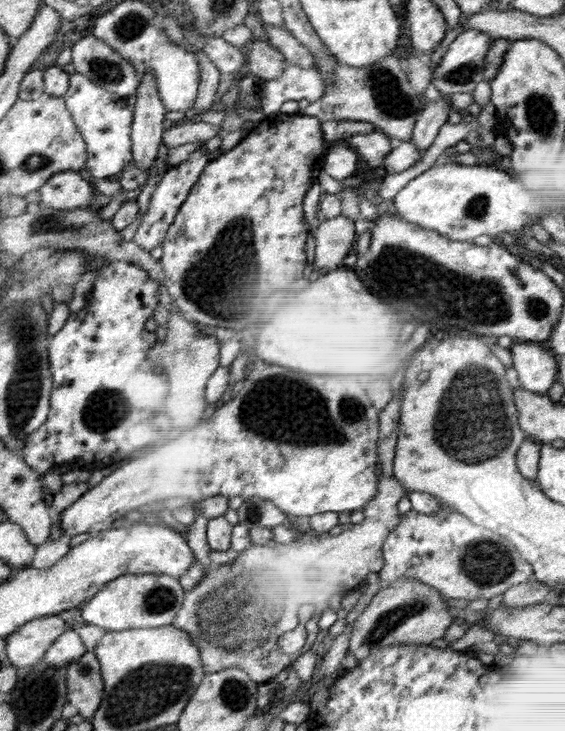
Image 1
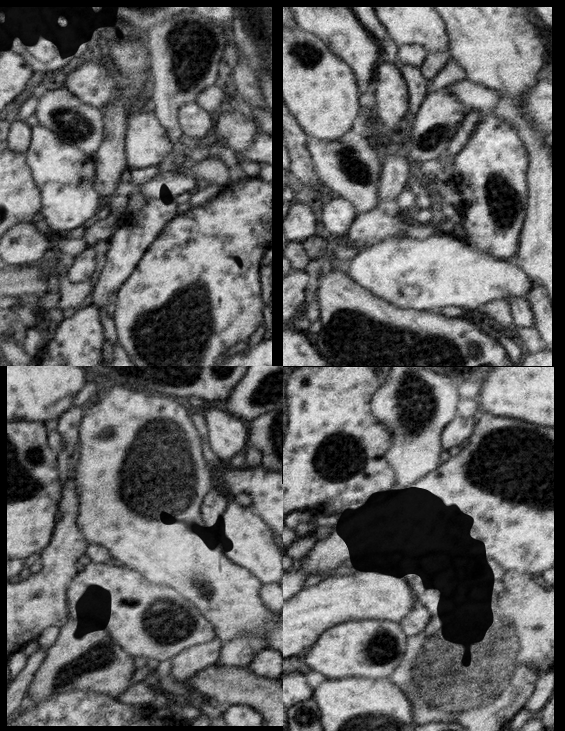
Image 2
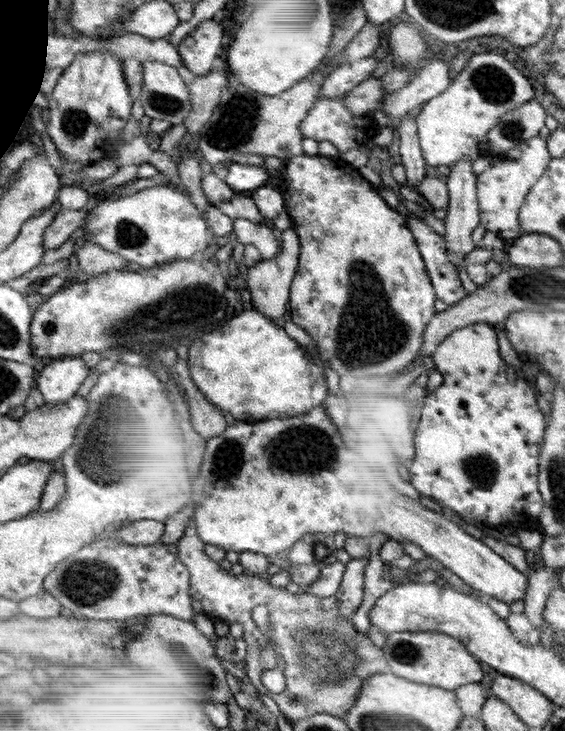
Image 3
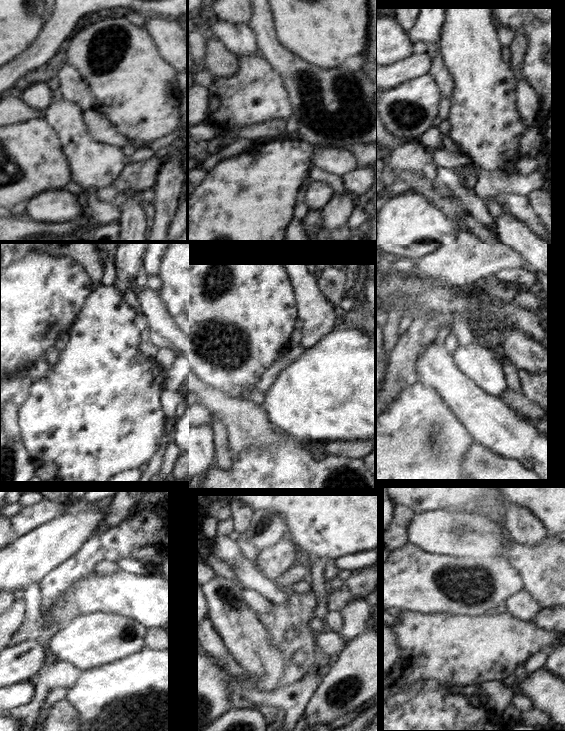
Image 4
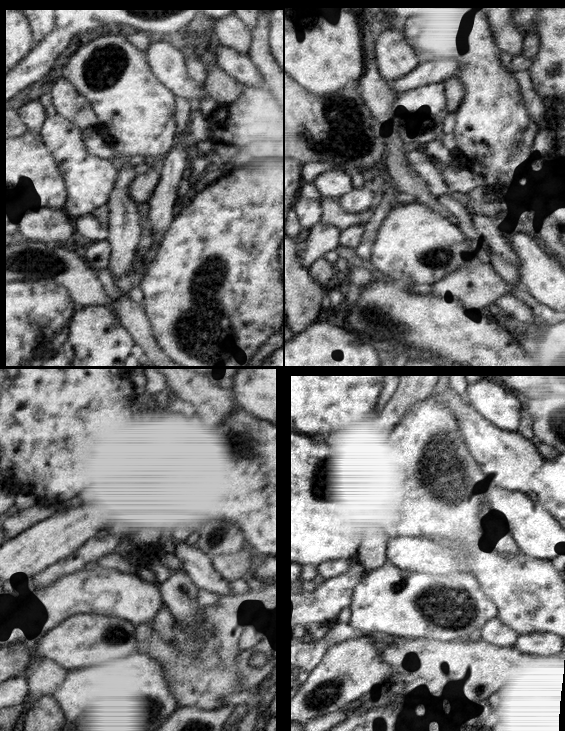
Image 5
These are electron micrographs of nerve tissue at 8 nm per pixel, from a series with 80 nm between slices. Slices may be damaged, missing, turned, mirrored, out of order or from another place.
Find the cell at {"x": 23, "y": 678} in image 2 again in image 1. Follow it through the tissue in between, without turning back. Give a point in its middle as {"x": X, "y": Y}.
{"x": 465, "y": 562}

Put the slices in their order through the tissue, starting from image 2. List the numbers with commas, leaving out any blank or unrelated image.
2, 1, 3, 5, 4

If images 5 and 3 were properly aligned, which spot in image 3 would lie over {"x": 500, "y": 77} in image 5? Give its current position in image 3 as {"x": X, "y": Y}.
{"x": 96, "y": 51}

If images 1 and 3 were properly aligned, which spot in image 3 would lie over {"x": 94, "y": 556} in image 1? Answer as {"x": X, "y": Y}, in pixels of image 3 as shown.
{"x": 477, "y": 614}

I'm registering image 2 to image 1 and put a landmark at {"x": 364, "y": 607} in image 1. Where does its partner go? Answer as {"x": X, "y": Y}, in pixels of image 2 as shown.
{"x": 43, "y": 659}

